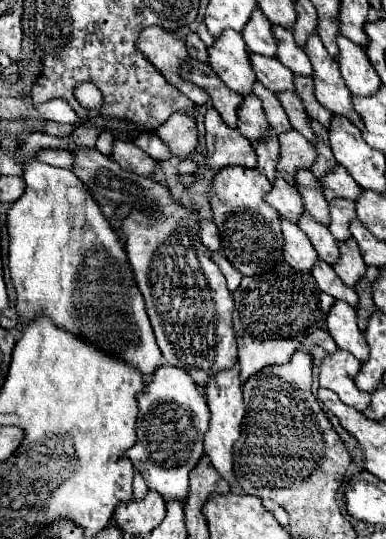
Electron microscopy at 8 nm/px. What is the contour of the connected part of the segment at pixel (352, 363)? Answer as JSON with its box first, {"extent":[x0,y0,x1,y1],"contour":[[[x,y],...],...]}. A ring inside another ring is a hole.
{"extent":[320,349,370,411],"contour":[[[338,349],[330,353],[320,367],[320,387],[332,389],[346,405],[364,411],[370,405],[370,393],[362,393],[354,383],[360,367],[360,361],[352,353]]]}

